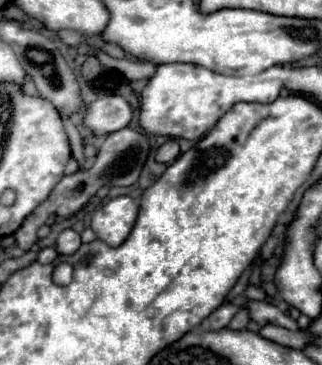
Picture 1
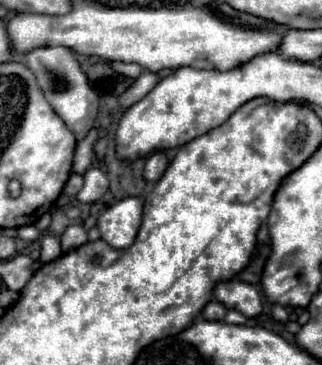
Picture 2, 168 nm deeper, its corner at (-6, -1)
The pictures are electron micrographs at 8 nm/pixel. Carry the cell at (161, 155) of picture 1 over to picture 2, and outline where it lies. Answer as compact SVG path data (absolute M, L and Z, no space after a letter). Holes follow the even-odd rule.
M154 152L146 162L144 178L148 182L156 182L156 180L160 180L160 176L164 174L166 168L168 168L168 156L164 152Z

